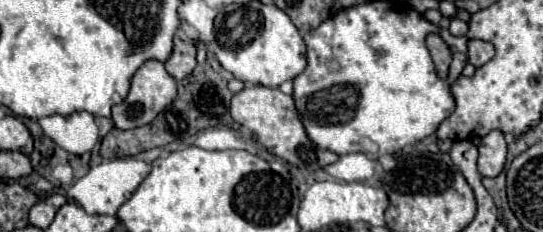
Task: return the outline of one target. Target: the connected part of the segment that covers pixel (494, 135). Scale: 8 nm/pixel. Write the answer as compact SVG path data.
M493 130L485 138L481 138L477 168L483 176L489 176L489 178L499 176L503 172L505 160L507 160L507 144L501 132Z

